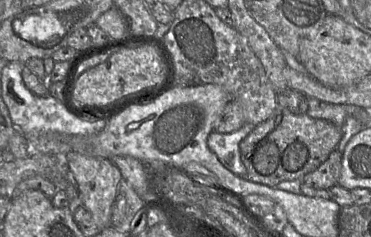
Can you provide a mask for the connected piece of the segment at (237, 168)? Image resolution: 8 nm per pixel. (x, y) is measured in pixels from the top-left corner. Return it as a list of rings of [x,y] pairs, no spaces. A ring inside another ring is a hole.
[[[246,123],[231,133],[212,131],[207,139],[208,147],[216,154],[223,166],[240,177],[245,176],[246,168],[241,160],[239,144],[252,131],[252,125]]]

